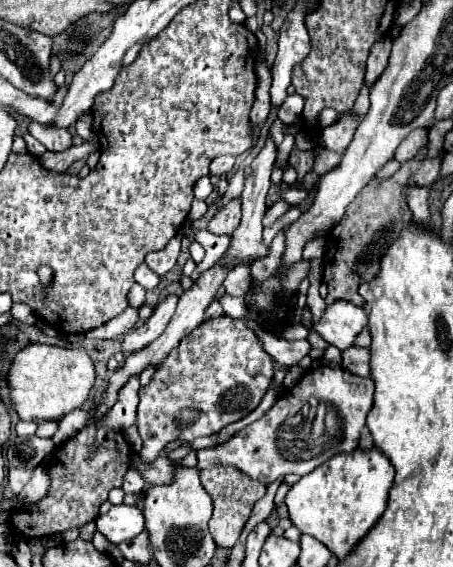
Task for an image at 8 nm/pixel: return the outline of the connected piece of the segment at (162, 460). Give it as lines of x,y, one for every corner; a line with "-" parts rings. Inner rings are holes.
133,453
131,469
137,469
147,485
163,485
173,479
173,465
167,457
157,457
153,465
141,465
141,461
137,461
137,453

